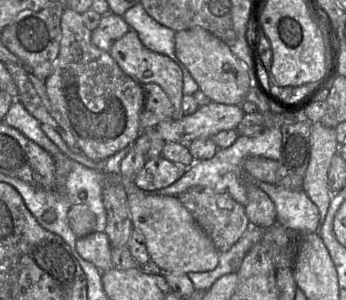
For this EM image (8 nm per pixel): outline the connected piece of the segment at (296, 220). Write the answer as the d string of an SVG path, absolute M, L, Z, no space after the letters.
M263 181L256 183L273 201L277 223L297 234L317 232L319 209L303 189L287 189Z

